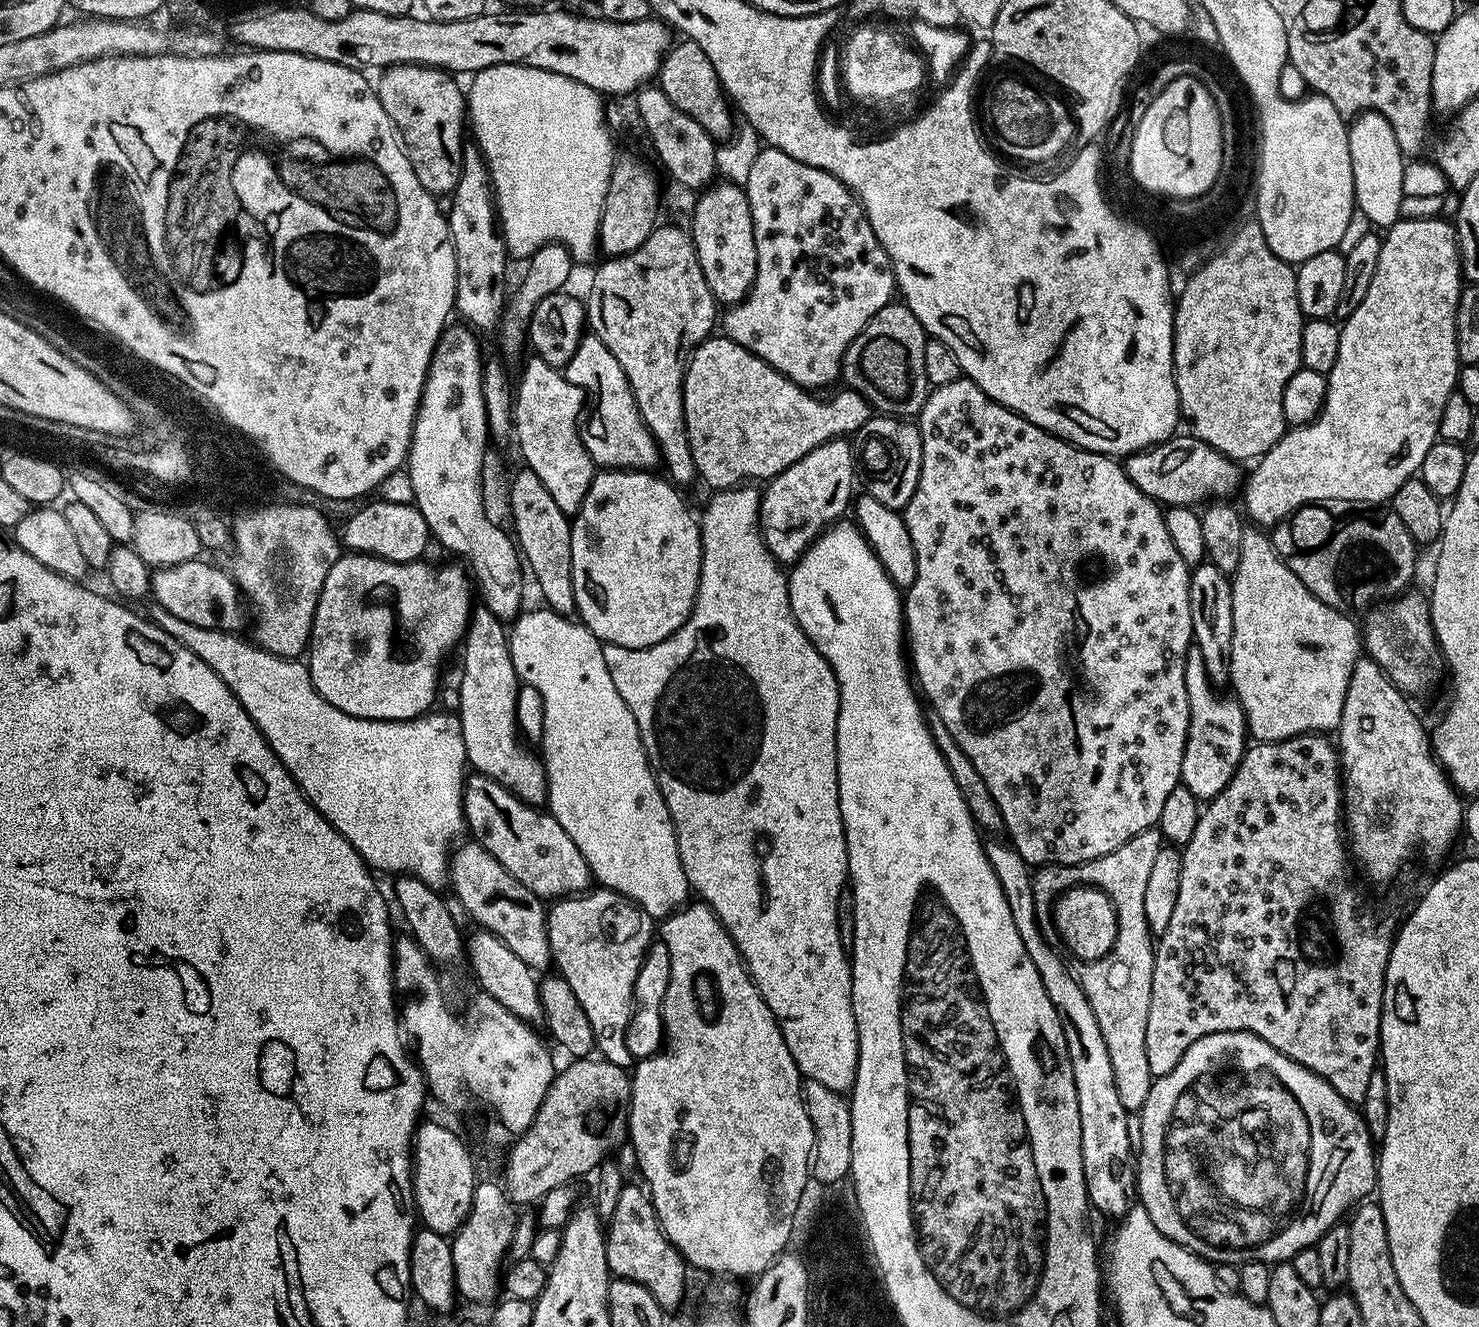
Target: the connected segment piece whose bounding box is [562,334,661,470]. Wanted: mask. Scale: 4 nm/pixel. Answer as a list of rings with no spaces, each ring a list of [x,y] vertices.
[[[581,336],[574,358],[570,358],[562,371],[565,378],[582,389],[586,397],[586,411],[579,421],[580,437],[593,465],[604,470],[652,470],[661,463],[656,439],[642,422],[626,374],[622,366],[618,366],[618,358],[610,354],[597,336]]]

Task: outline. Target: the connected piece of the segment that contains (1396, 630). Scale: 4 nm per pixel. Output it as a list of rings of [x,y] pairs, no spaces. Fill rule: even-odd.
[[[1401,594],[1367,613],[1368,621],[1362,624],[1362,648],[1367,659],[1373,660],[1384,671],[1385,678],[1398,691],[1415,698],[1439,682],[1440,675],[1445,675],[1446,665],[1434,634],[1429,601],[1412,595]]]

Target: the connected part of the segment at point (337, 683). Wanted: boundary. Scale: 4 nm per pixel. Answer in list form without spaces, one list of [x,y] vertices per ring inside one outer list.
[[[345,551],[330,566],[330,574],[326,574],[326,586],[322,586],[322,594],[318,598],[318,606],[312,623],[312,639],[306,653],[308,673],[322,698],[330,702],[330,706],[338,706],[346,714],[354,718],[366,718],[367,720],[415,720],[417,716],[423,716],[433,707],[436,700],[436,683],[440,680],[440,667],[448,656],[452,647],[459,645],[468,631],[470,613],[474,607],[474,592],[468,589],[470,576],[463,567],[452,564],[456,562],[444,562],[437,566],[423,559],[410,562],[390,562],[377,556],[365,556],[363,552]]]

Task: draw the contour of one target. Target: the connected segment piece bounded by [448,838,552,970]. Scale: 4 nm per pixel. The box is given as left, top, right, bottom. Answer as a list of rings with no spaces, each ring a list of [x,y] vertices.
[[[471,838],[465,840],[465,844],[460,842],[453,847],[448,862],[450,888],[456,891],[461,906],[476,926],[494,934],[506,947],[514,950],[526,966],[533,970],[549,967],[552,951],[548,945],[545,901],[522,886],[522,882],[518,882],[518,878],[514,878],[514,874],[510,874],[506,866],[495,860],[482,845]]]

